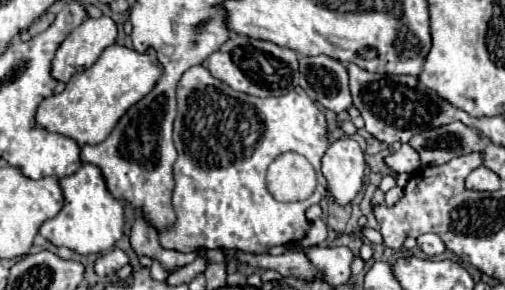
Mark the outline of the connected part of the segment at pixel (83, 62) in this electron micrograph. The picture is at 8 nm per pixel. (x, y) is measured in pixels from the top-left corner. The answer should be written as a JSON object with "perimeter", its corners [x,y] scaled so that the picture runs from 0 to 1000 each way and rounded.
{"perimeter":[[[216,55],[172,62],[113,166],[105,200],[105,269],[137,283],[141,262],[180,234],[204,172],[232,138],[232,90]]]}

